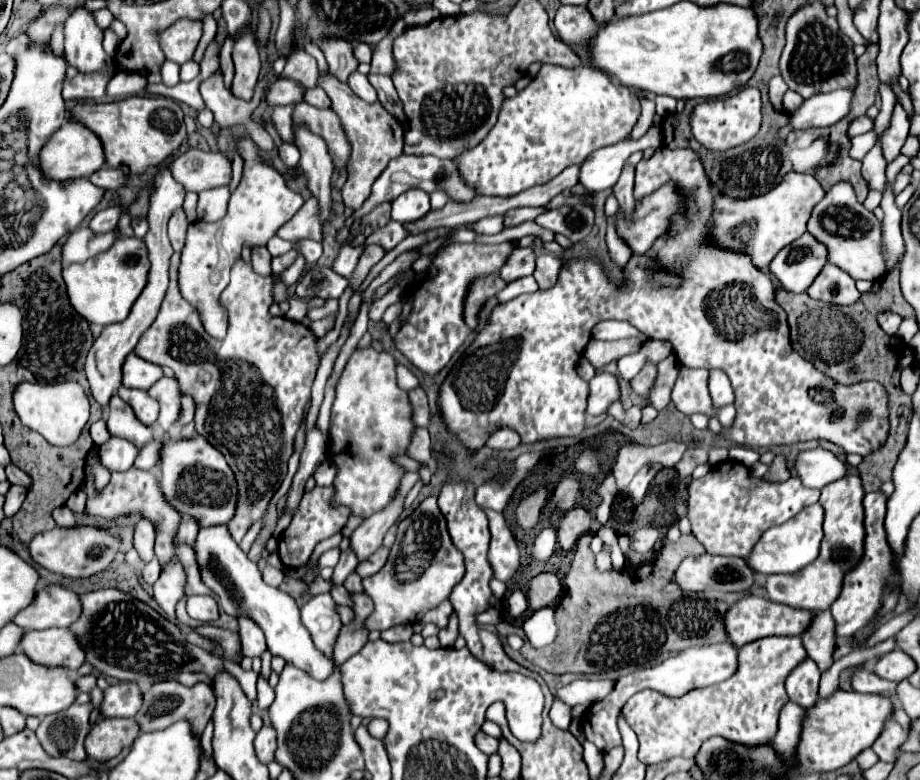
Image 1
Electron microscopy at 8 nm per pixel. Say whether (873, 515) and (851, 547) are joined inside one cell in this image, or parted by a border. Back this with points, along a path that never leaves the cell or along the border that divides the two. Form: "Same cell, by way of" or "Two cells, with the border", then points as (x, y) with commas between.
Two cells, with the border (830, 609), (831, 605), (840, 595), (844, 574), (849, 572), (849, 569), (855, 568), (863, 556), (865, 538), (863, 501), (865, 494)

